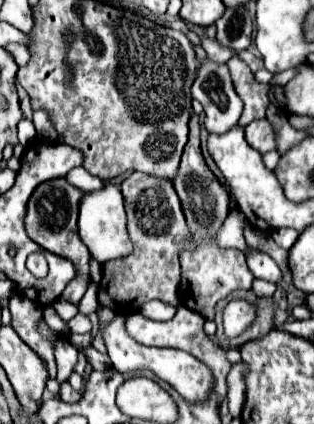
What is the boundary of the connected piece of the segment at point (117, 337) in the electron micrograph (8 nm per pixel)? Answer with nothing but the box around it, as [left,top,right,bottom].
[99,315,215,403]

